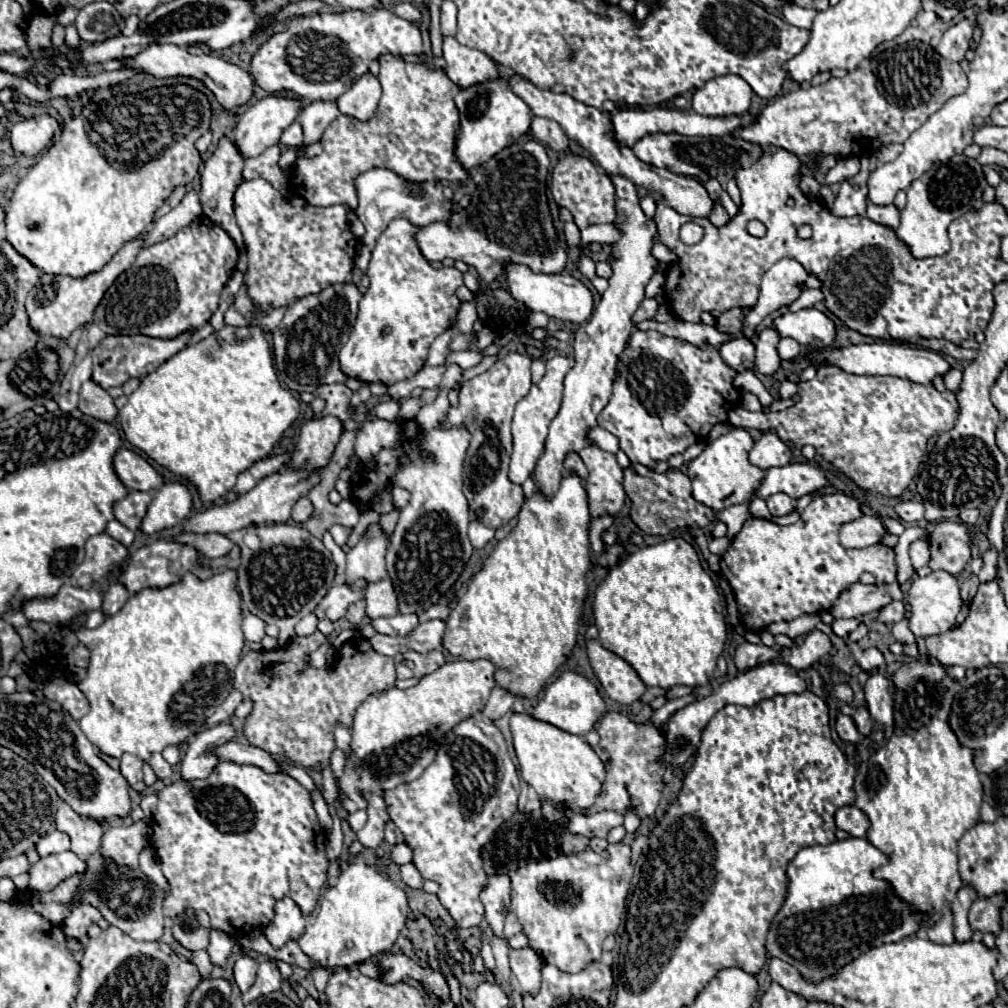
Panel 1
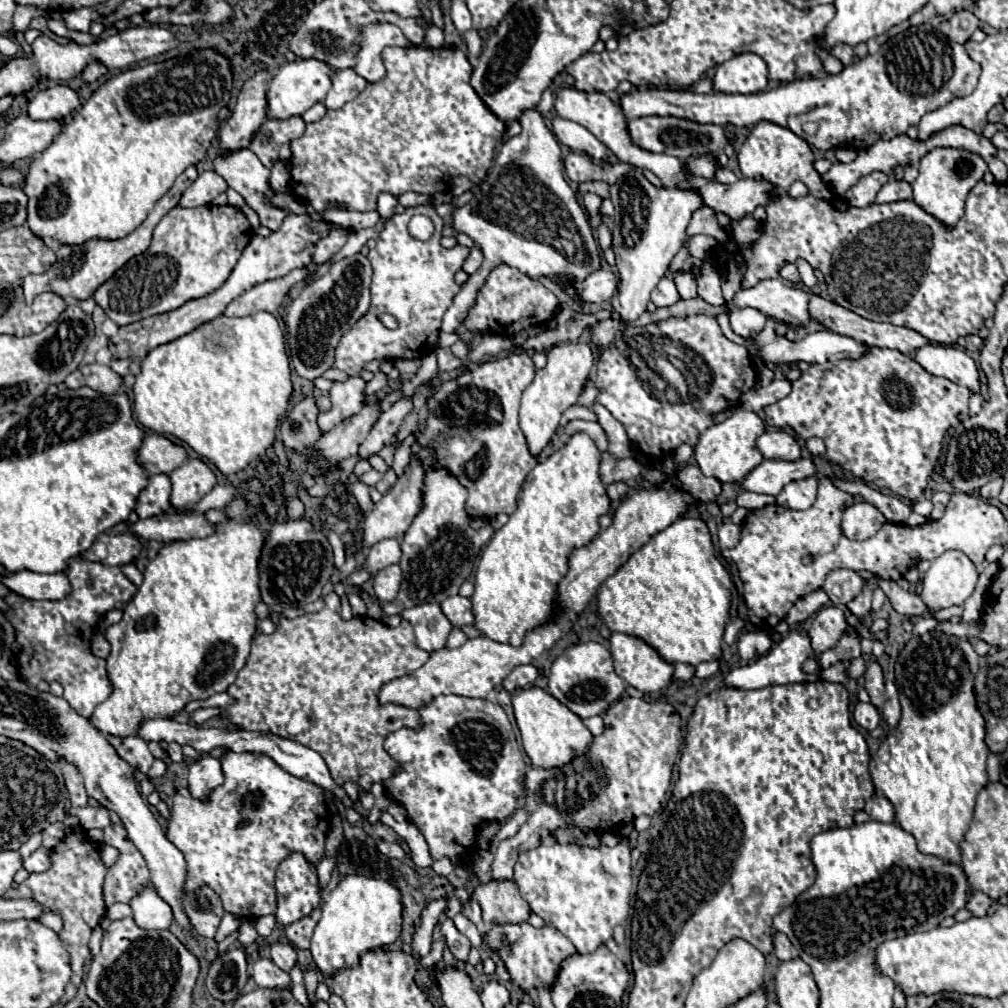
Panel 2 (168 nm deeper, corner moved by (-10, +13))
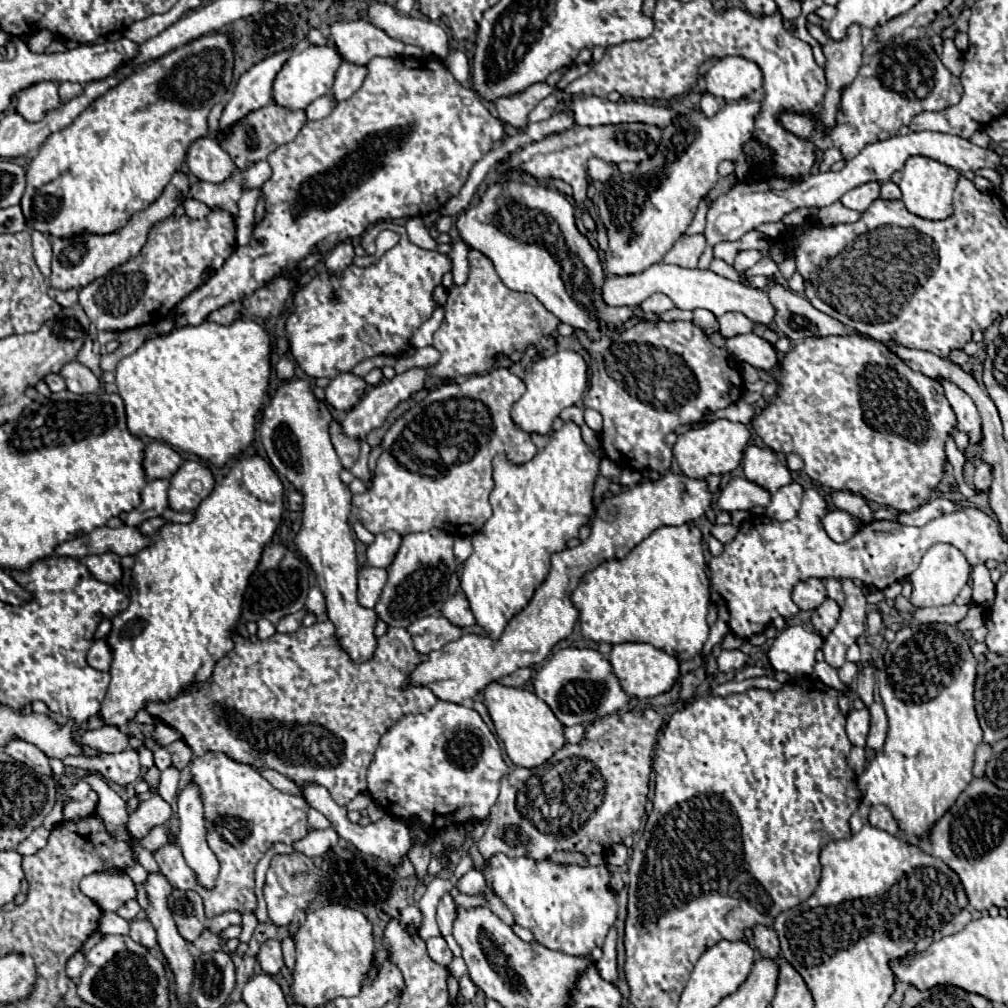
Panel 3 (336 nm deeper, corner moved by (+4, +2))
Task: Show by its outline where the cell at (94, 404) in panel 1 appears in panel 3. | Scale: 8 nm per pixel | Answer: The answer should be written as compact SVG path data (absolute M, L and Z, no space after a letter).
M71 361L61 369L61 377L67 383L67 389L77 395L87 395L87 393L97 393L101 389L101 381L81 363Z

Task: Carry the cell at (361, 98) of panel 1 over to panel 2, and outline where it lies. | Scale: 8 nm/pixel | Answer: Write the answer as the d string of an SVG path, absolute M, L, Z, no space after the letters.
M373 22L361 30L361 48L357 54L357 74L367 82L379 82L385 78L385 68L381 62L381 50L385 46L409 46L411 42L403 36L399 26L389 22Z

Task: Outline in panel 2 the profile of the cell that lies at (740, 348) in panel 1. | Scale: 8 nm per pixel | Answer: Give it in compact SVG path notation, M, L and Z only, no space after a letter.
M735 308L731 310L729 320L731 320L731 330L735 334L743 338L755 338L763 330L767 316L755 308Z

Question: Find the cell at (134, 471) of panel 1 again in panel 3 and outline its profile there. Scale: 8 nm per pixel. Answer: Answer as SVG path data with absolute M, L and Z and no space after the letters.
M153 441L145 447L143 469L149 479L169 479L181 465L181 457L175 449L161 441Z

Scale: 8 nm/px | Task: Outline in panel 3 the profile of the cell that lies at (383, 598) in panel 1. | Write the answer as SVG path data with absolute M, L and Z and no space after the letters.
M363 567L359 571L359 593L357 599L363 607L373 609L379 601L379 595L387 583L387 571L385 569L373 569L373 567Z

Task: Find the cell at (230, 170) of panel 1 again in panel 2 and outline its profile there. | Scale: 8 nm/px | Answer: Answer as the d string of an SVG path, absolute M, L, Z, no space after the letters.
M255 72L241 88L235 110L219 128L221 150L239 150L251 144L251 138L267 118L267 82L269 72Z

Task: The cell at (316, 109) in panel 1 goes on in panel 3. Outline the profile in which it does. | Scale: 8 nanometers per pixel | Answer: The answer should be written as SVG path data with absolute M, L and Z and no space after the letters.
M343 61L341 67L339 67L337 73L335 73L335 83L333 83L329 95L331 95L337 103L349 99L349 97L361 87L361 83L363 83L363 79L365 79L365 73L367 73L365 67L349 65L349 63Z

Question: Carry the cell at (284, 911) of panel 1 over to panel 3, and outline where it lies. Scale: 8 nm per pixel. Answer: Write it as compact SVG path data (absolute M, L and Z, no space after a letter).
M303 853L275 855L273 861L271 861L271 867L267 871L267 881L265 881L265 887L263 887L271 923L277 925L277 927L289 925L291 919L293 919L293 915L295 915L295 911L299 911L299 909L305 911L309 907L309 903L317 895L317 881L319 881L317 867Z

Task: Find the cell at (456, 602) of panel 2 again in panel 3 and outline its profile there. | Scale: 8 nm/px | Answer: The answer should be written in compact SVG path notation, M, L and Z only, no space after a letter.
M457 593L455 597L451 597L443 609L441 609L441 615L447 617L455 627L469 627L469 625L475 625L475 617L469 609L469 603L465 601L465 595L463 593Z

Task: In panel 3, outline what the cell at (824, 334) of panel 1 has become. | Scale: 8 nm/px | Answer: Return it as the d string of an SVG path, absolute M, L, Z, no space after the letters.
M657 263L657 265L651 265L645 273L639 273L637 277L607 277L603 283L603 289L601 289L603 301L611 307L621 307L621 305L637 307L641 301L645 301L653 293L665 293L679 309L693 311L697 307L703 307L703 309L711 311L715 317L721 317L723 313L739 311L753 323L759 323L765 327L773 325L773 321L775 321L775 307L769 301L765 291L753 289L753 287L737 283L737 281L729 281L711 271L683 269L677 265Z

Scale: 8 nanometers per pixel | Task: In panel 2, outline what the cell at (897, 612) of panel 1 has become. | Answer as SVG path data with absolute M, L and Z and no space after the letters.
M879 580L879 588L887 594L891 606L903 614L903 616L929 616L931 610L927 610L927 604L917 594L909 594L907 590L899 588L893 580Z

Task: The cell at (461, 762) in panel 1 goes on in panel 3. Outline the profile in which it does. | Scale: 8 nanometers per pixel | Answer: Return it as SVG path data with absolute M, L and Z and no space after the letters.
M438 700L427 713L401 717L385 737L381 737L375 759L367 771L367 785L369 795L385 813L403 823L417 819L419 827L429 833L453 823L487 821L499 795L499 781L505 773L507 765L501 757L501 747L479 713L463 705Z

